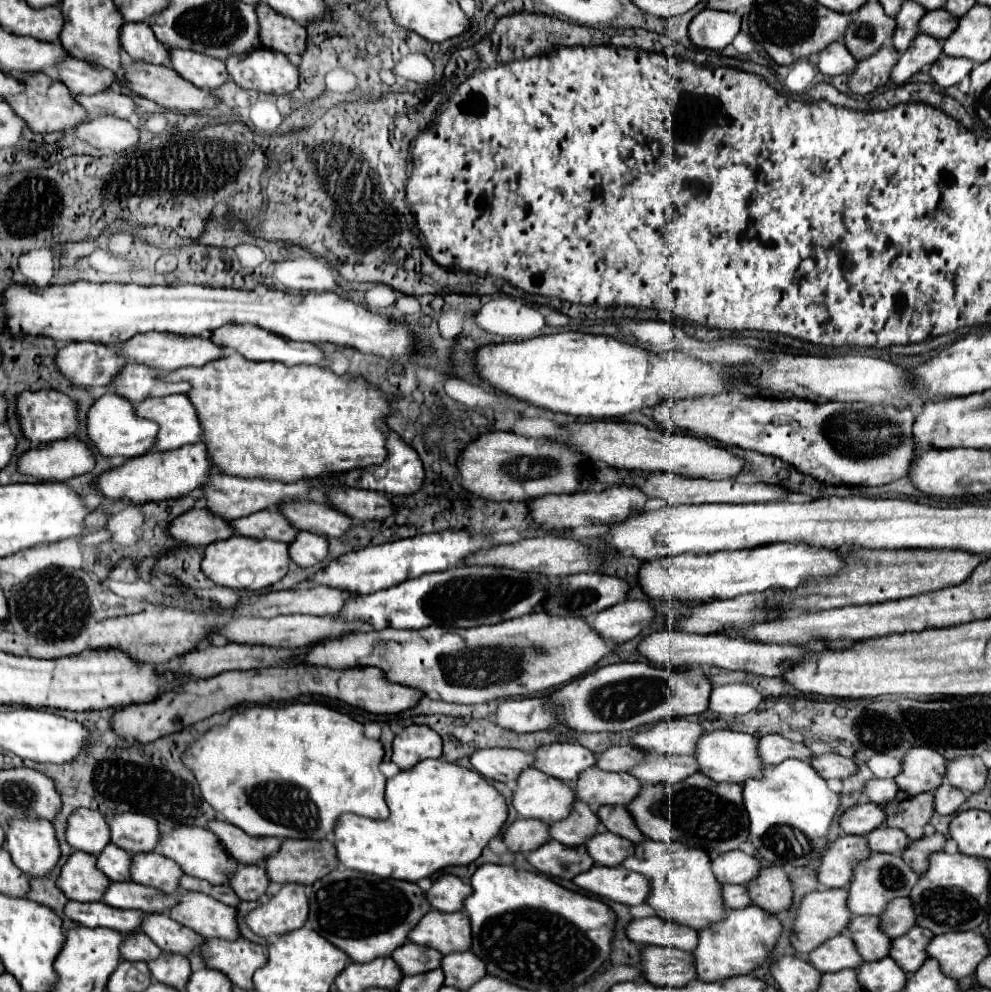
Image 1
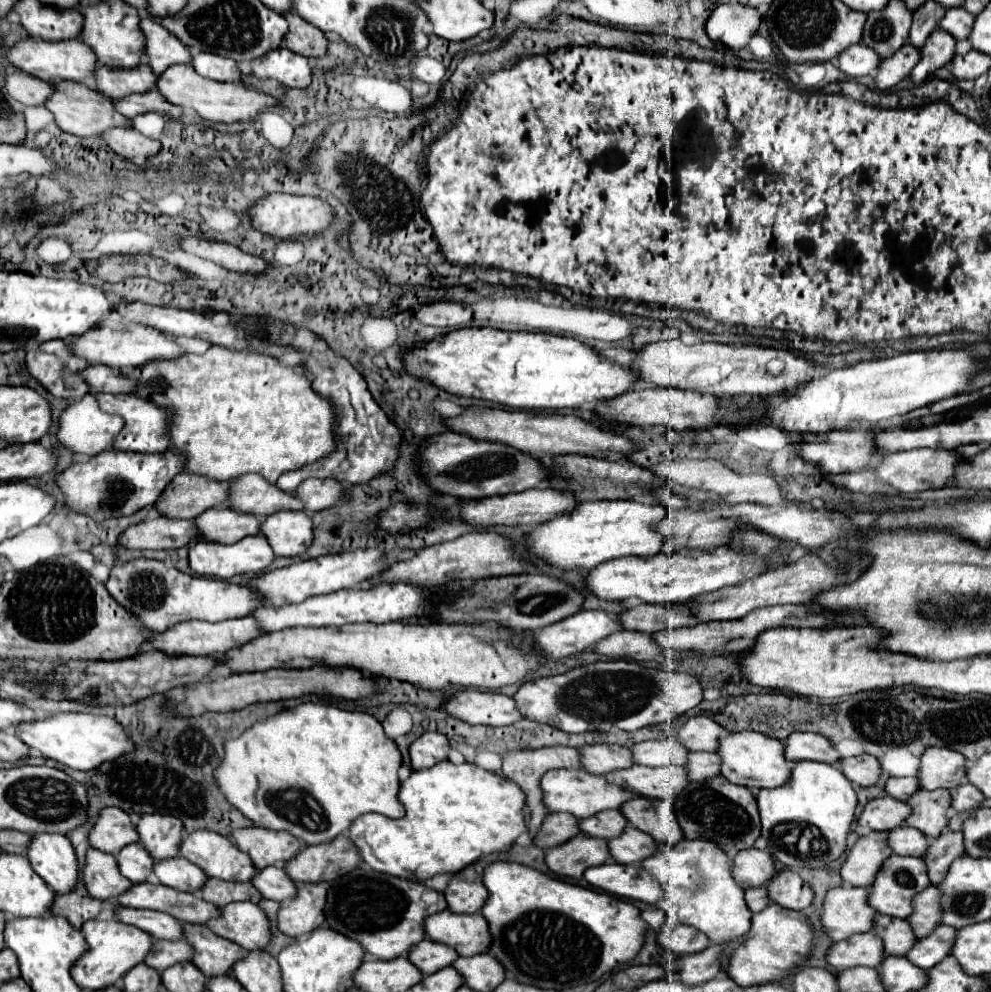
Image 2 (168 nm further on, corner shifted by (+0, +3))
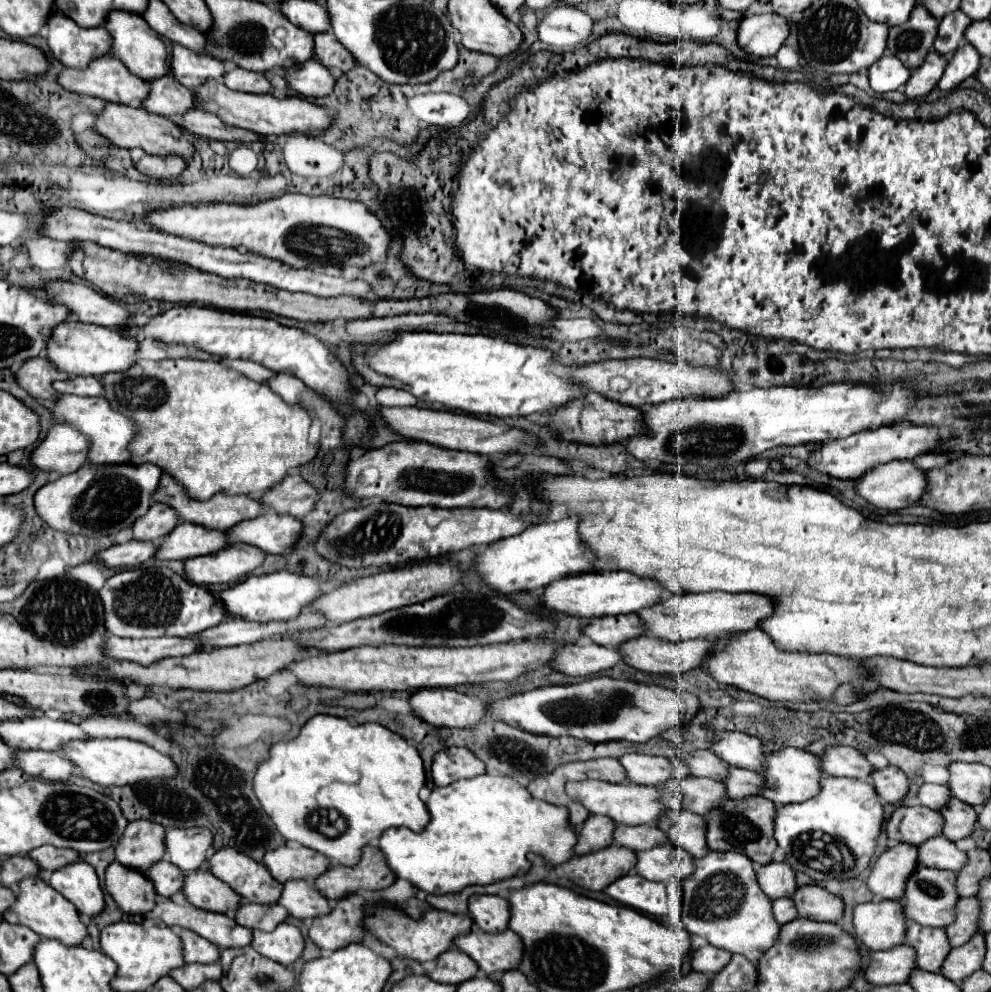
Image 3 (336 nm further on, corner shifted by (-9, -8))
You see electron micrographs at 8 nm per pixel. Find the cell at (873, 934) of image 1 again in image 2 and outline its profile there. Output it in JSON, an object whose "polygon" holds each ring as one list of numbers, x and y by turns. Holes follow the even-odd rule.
{"polygon":[[879,913,873,919,873,933,879,935,879,939,883,941,883,953,885,955,901,957,917,941,905,919,879,915]]}

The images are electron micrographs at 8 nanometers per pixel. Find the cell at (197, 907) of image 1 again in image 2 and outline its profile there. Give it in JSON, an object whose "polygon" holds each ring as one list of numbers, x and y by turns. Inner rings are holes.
{"polygon":[[229,903,219,915,205,923,215,935,253,951,263,949,269,941,269,921,255,903]]}

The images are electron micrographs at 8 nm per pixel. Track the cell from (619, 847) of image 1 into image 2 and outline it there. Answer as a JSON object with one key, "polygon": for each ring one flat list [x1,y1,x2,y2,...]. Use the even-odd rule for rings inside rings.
{"polygon":[[627,825,619,837,609,841,609,853,615,863,639,863,657,851,657,843,643,831]]}

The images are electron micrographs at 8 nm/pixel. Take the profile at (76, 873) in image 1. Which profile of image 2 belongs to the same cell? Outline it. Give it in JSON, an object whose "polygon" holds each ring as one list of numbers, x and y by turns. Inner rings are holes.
{"polygon":[[89,849,83,865,83,885,91,897,103,901,121,895,133,883,119,873,113,855]]}

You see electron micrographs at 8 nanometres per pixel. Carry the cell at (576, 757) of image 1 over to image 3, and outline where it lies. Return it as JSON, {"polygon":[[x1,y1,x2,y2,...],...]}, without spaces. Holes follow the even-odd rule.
{"polygon":[[626,754,620,758,620,764,626,768,630,782,644,786,660,786,664,784,664,780,688,778,688,766,680,764,680,760,644,754]]}

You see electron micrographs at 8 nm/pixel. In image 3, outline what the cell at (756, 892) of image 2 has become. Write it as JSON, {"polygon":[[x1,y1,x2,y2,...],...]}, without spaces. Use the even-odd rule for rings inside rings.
{"polygon":[[790,898,774,900,772,906,774,906,774,916,776,916,776,920,780,924,788,924,788,922,792,922,798,916,796,906,794,906,794,900,790,900]]}

